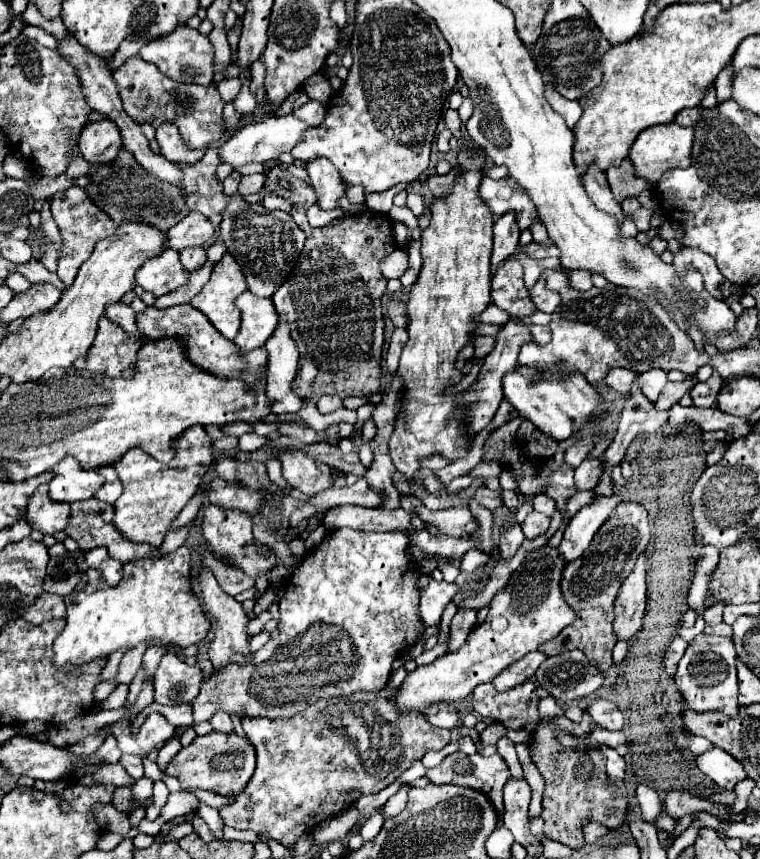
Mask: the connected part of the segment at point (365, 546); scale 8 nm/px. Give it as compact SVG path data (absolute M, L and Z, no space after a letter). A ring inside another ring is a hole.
M342 527L338 531L332 531L330 535L324 537L324 541L310 551L300 567L296 569L296 573L288 579L288 587L282 593L280 599L280 623L278 629L272 633L270 641L252 655L252 663L238 667L238 665L230 665L222 671L218 671L216 677L210 677L208 681L202 681L202 689L198 693L198 697L190 703L192 707L192 715L194 715L194 723L200 721L208 721L216 711L226 711L226 713L238 713L238 715L248 715L248 717L294 717L294 713L302 713L302 709L310 707L314 701L318 699L328 699L328 697L342 697L342 695L350 695L354 691L380 691L392 673L392 661L402 655L408 647L412 647L420 633L424 631L424 625L420 623L420 613L418 613L418 601L420 601L420 591L418 591L418 571L416 565L412 563L412 559L408 557L408 535L406 533L366 533L366 531L356 531L356 529L348 529Z

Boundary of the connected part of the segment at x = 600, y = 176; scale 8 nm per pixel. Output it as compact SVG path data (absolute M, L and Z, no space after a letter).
M590 165L588 171L586 171L586 175L584 175L584 179L582 179L582 183L584 183L586 193L588 193L590 199L594 201L594 205L596 205L600 211L604 211L604 213L614 215L614 217L618 219L618 225L622 225L624 213L622 213L620 203L614 199L612 191L610 191L610 185L608 185L608 181L606 181L606 175L604 175L596 165Z

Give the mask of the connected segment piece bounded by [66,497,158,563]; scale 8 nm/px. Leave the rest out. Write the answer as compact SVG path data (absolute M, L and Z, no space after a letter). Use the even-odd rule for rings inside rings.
M94 497L86 499L86 501L78 501L72 505L72 517L70 517L70 525L66 527L66 533L80 545L82 551L90 551L94 547L104 545L110 553L112 559L120 561L120 563L128 563L134 559L144 559L144 557L152 557L158 553L156 547L150 545L142 545L142 543L132 543L130 539L126 539L116 527L114 527L114 507L110 503L98 501Z

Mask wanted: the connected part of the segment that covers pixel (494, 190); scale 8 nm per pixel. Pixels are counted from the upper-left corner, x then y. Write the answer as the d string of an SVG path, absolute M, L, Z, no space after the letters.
M484 177L480 185L480 197L488 203L490 211L496 217L502 217L504 213L514 213L520 231L530 229L540 219L534 203L514 179L494 181L490 177Z

